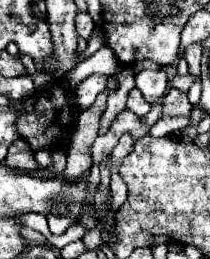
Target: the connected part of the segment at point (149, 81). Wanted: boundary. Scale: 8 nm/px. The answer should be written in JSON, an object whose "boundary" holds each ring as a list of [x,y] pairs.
{"boundary":[[[141,71],[135,75],[135,87],[141,91],[147,103],[155,105],[161,101],[161,97],[167,93],[167,77],[165,71]]]}

